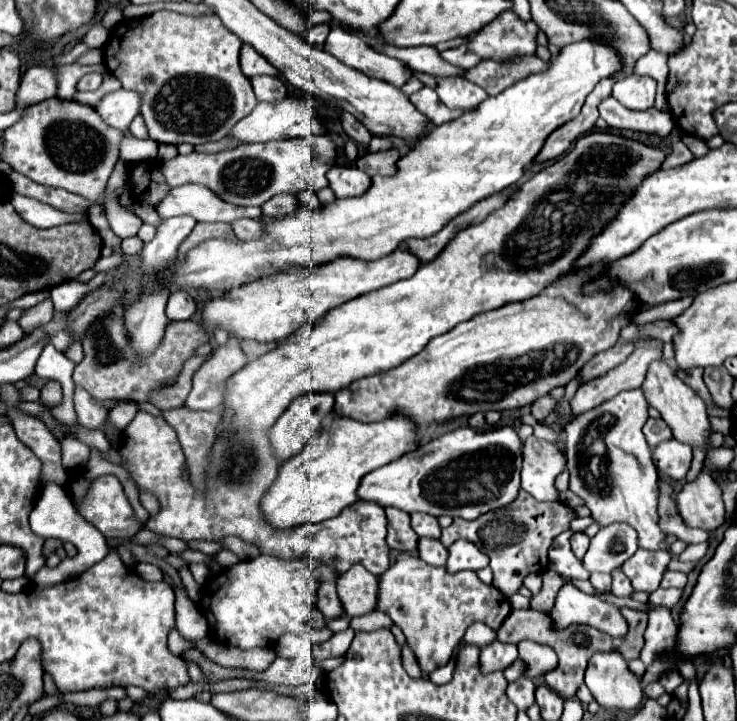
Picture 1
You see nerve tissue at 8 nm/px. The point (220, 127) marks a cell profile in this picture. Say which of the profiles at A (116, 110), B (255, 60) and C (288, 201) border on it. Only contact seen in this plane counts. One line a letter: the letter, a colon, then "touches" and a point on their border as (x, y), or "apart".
A: touches (136, 92)
B: touches (239, 64)
C: apart

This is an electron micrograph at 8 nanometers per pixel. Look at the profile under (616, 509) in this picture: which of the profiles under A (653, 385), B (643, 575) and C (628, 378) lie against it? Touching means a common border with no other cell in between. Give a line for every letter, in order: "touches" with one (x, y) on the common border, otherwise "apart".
A: touches (644, 396)
B: touches (654, 549)
C: touches (606, 401)

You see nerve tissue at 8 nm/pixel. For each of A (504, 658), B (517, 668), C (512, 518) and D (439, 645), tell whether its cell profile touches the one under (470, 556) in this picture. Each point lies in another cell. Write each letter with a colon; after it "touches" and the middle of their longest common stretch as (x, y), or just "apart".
A: apart
B: apart
C: touches (475, 545)
D: touches (459, 571)

